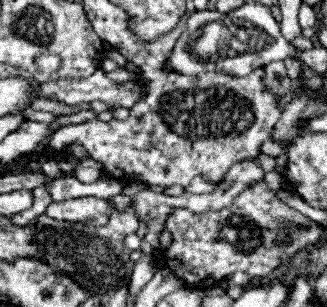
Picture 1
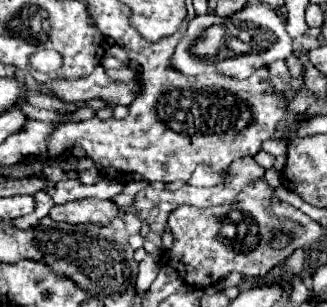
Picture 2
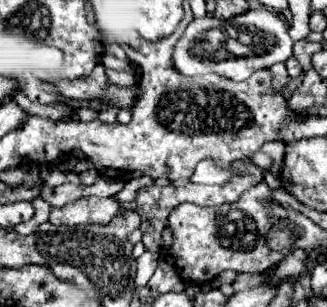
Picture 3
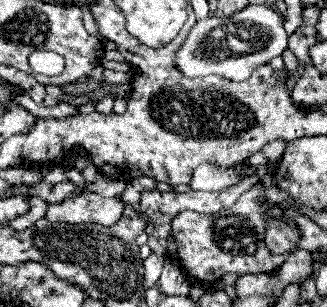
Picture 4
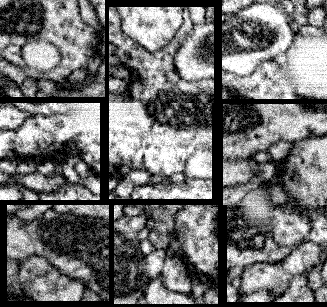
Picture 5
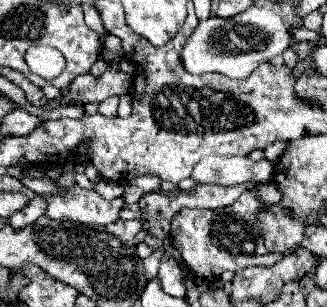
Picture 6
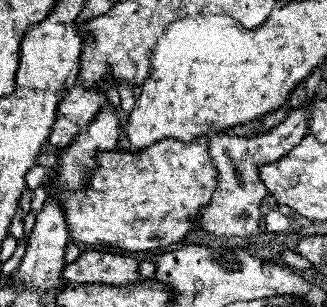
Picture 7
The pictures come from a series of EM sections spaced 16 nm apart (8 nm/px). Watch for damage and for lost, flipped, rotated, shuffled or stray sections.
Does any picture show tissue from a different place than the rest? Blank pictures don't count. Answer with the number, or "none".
7

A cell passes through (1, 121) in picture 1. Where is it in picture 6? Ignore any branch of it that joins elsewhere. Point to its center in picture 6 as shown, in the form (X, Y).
(21, 123)

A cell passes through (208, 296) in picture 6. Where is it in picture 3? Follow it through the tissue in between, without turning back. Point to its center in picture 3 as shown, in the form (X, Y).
(208, 305)

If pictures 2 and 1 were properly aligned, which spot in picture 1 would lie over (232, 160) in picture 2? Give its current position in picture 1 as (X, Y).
(231, 165)

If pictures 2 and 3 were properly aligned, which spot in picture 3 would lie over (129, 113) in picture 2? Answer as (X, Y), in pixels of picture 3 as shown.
(131, 118)

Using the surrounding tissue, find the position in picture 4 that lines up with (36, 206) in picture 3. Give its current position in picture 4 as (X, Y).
(33, 203)

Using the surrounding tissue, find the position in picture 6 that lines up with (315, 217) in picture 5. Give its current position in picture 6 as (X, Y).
(307, 223)

